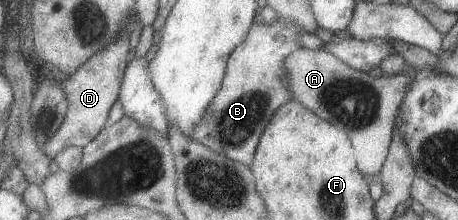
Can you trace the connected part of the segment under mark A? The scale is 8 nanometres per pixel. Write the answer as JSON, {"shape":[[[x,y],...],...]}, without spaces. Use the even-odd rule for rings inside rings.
{"shape":[[[300,48],[284,58],[283,66],[292,99],[298,100],[350,138],[358,169],[364,175],[381,173],[389,154],[400,104],[416,79],[410,74],[374,78],[320,48]]]}

